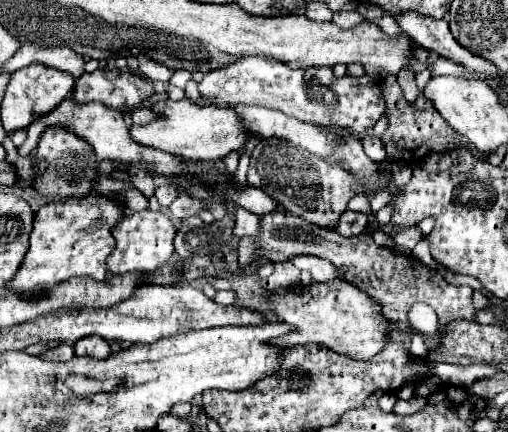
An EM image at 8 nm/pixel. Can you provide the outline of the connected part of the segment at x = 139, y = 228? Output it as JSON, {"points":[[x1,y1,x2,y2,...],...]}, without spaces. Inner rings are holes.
{"points":[[130,212,122,216,122,220,114,226,112,236,116,238,116,248,112,254,106,258,106,268,112,274,126,274,126,272,154,272,164,266,164,262,174,254,174,236,176,236,176,226,172,220,162,214,162,212]]}

